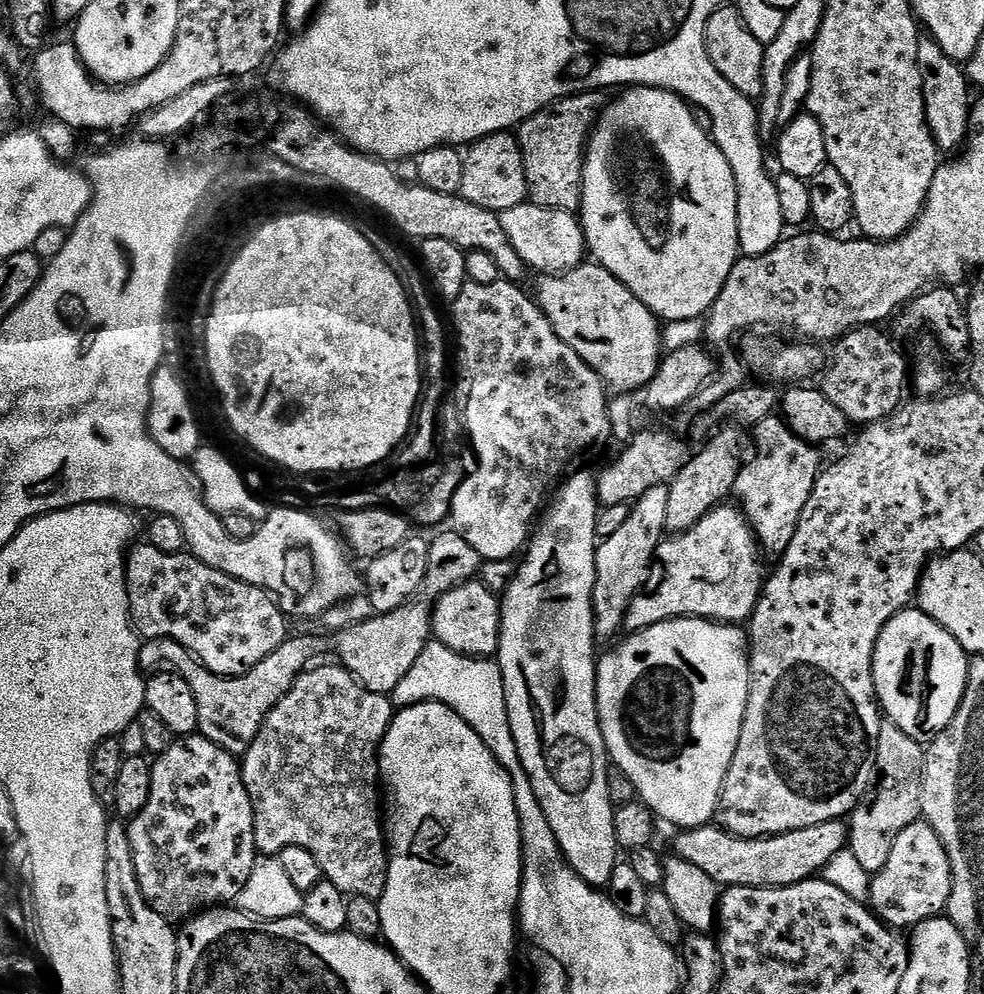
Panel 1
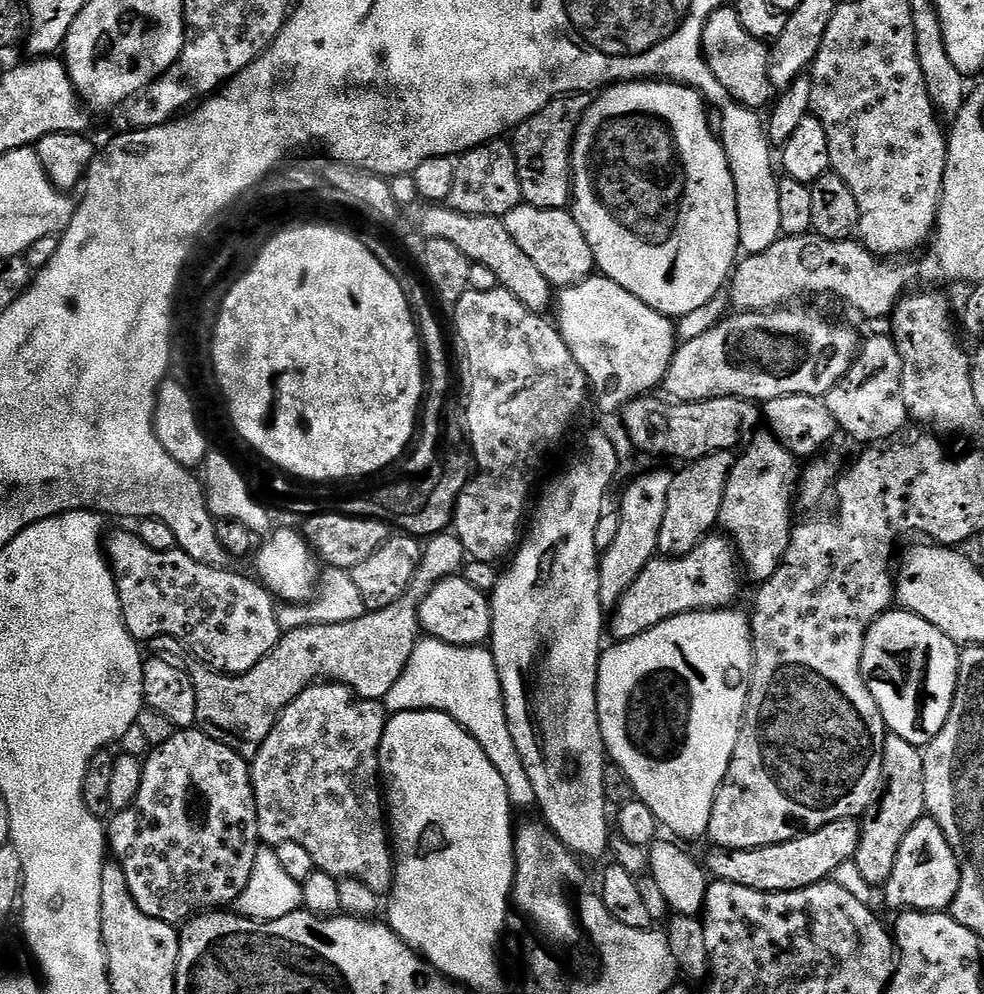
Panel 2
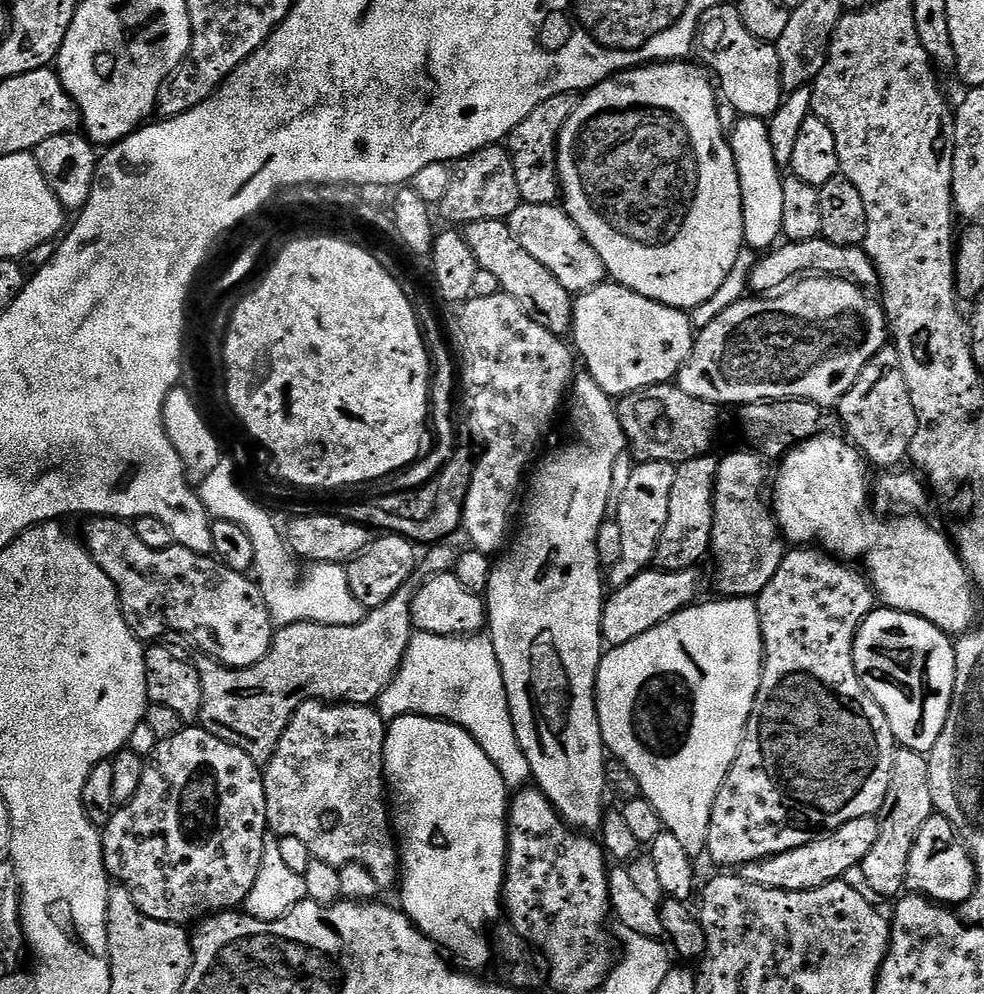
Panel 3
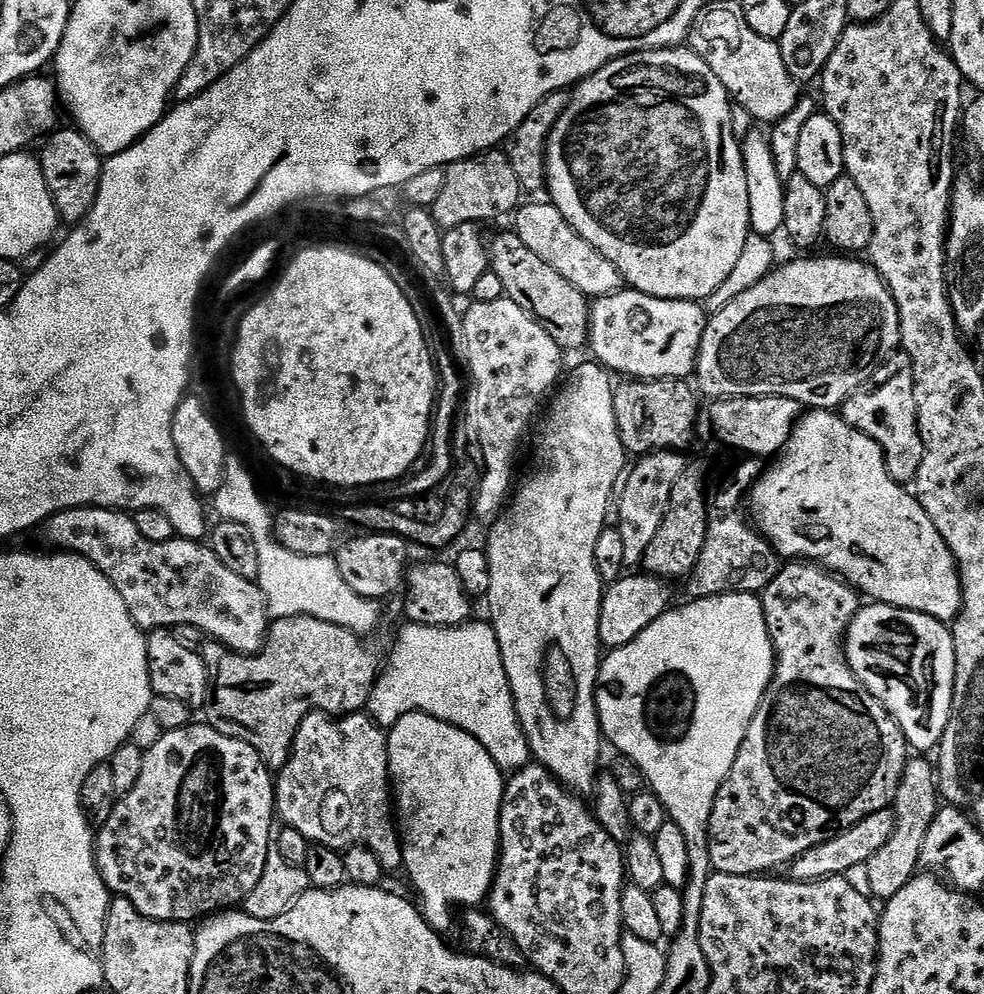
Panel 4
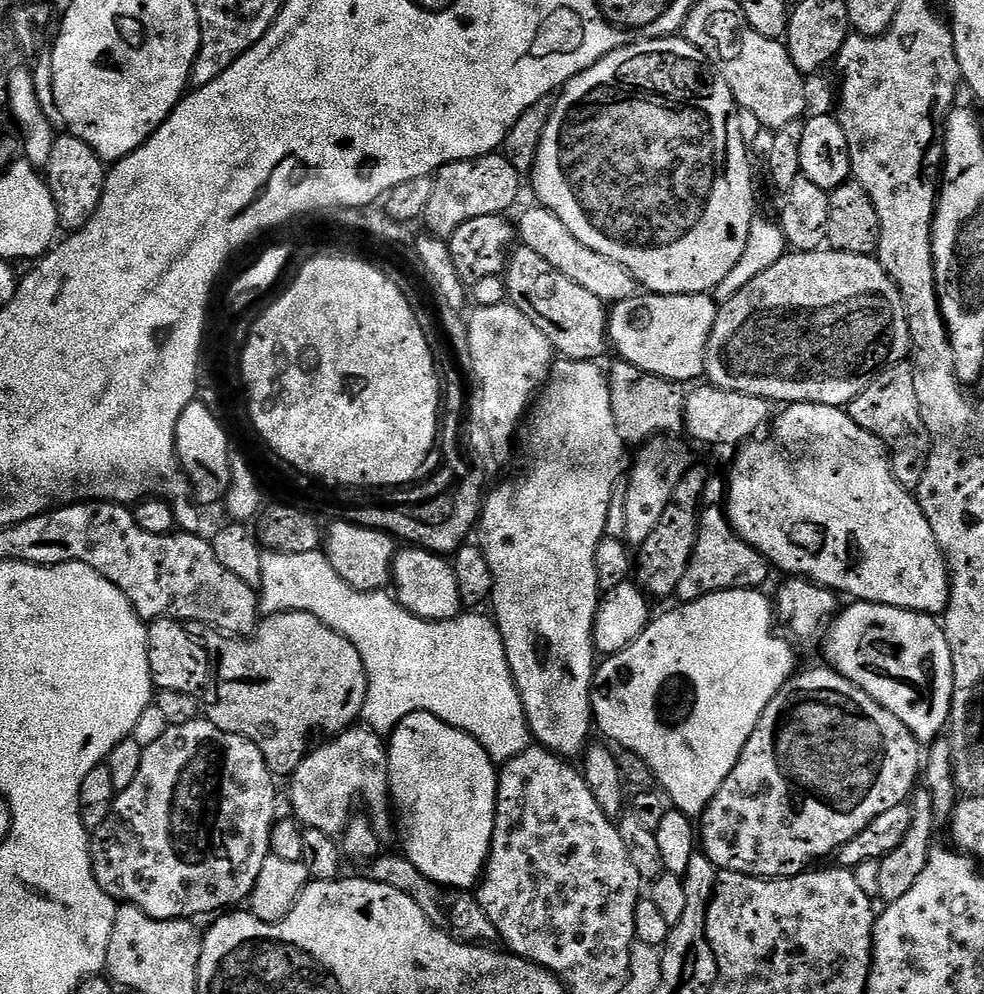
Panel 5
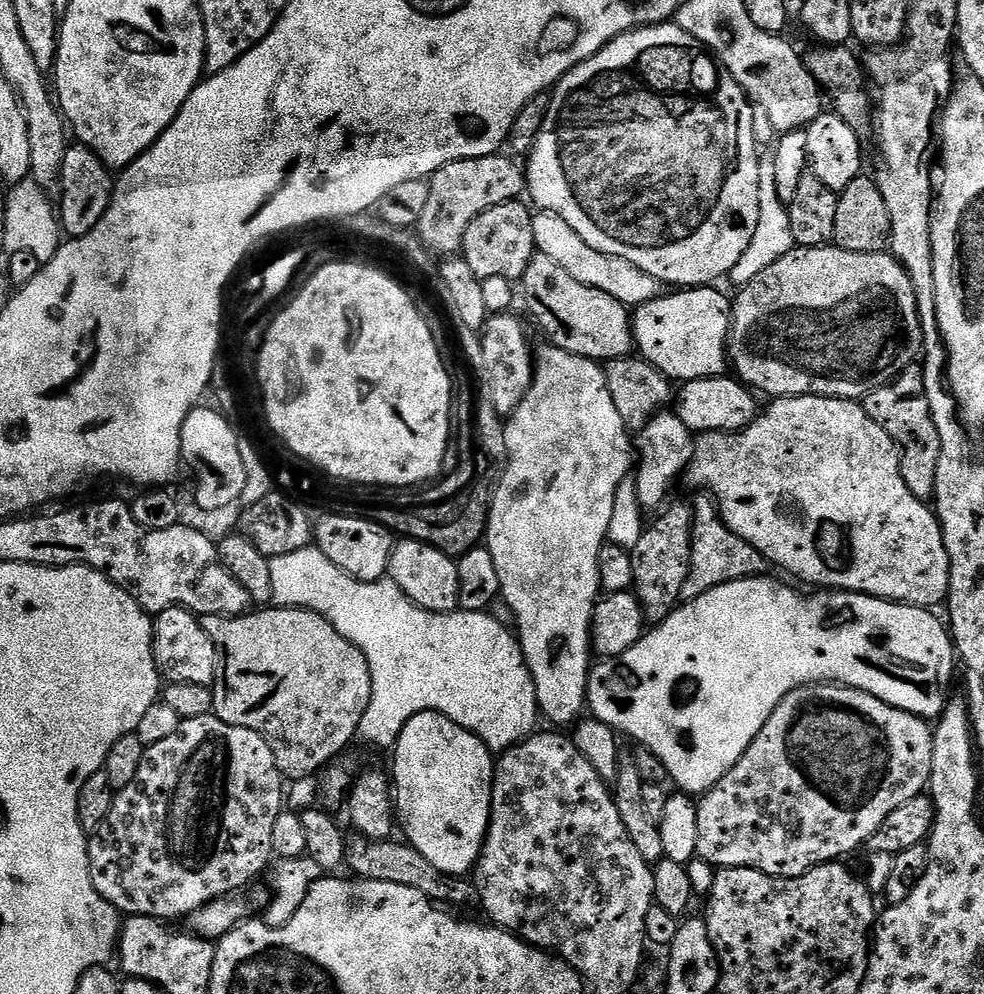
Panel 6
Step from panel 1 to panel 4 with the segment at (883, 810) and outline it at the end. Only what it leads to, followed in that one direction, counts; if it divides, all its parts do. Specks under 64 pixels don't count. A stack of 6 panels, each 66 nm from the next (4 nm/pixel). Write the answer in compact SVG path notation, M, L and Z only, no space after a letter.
M928 758L909 759L896 791L894 834L890 834L890 842L886 842L886 846L882 846L882 850L878 850L878 854L874 854L874 858L867 862L870 890L877 901L887 902L894 898L894 894L900 893L918 874L922 842L926 842L926 830L930 830L930 822L934 822L938 811L936 800L938 801L938 772L933 761L931 764Z

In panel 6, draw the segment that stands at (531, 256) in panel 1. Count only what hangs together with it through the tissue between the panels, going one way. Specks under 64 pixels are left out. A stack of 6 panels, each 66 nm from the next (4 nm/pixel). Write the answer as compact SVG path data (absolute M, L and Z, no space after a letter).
M537 211L532 222L535 251L558 262L558 266L562 266L570 278L578 278L578 282L594 286L594 290L603 290L610 294L610 298L618 298L618 302L629 306L639 306L665 295L665 285L646 274L646 270L638 270L638 266L634 266L634 262L626 262L626 258L607 256L594 250L594 246L586 246L586 242L582 242L582 238L578 238L578 234L574 234L574 230L570 230L570 226L566 226L566 222L562 222L562 218L554 213Z

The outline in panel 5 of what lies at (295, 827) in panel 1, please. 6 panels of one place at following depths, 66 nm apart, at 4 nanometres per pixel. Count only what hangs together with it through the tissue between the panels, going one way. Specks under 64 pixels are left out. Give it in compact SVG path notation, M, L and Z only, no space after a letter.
M353 726L325 740L328 740L325 744L317 743L309 751L298 770L290 777L295 819L304 828L322 830L328 836L339 837L354 815L352 807L356 800L365 800L372 808L370 815L376 831L387 833L391 824L393 827L394 820L390 815L388 750L385 737L367 726Z

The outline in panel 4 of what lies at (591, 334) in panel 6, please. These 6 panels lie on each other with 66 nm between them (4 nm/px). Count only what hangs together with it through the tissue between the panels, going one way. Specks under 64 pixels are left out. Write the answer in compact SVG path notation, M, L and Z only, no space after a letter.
M515 231L500 232L491 238L487 245L487 255L490 257L490 271L498 274L504 287L507 299L518 302L526 314L530 314L558 342L558 346L565 350L580 348L589 343L589 297L578 290L578 286L570 286L558 270L553 270L534 250L526 247L526 242L516 236Z

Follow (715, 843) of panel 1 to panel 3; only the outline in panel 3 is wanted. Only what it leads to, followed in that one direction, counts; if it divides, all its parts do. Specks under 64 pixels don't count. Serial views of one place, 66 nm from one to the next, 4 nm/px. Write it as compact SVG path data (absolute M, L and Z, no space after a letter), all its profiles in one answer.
M876 816L854 818L832 832L813 836L810 842L806 842L806 846L798 846L765 860L745 864L738 874L754 886L766 886L766 890L814 890L818 886L826 886L831 880L843 880L847 872L859 868L862 858L866 858L866 854L870 854L874 847L874 842L878 842L879 829L880 821Z

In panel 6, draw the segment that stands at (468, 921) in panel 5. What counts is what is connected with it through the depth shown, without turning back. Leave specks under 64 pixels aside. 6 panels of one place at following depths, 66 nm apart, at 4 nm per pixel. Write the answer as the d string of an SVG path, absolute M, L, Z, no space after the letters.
M351 833L345 839L343 863L345 869L348 868L351 871L349 873L359 879L388 881L394 882L396 885L410 886L422 893L433 904L447 906L452 910L460 910L456 908L464 908L467 904L475 905L477 903L476 885L471 879L448 876L427 862L426 858L423 858L422 854L418 854L411 845L404 842L398 844L394 841L371 841L359 833Z

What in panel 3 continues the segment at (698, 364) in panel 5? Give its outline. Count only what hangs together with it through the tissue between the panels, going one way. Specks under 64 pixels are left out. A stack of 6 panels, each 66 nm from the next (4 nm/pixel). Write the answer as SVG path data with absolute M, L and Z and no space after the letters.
M605 282L598 285L596 288L590 289L588 292L579 293L575 297L574 303L572 305L572 331L570 333L571 339L576 339L576 344L574 343L575 351L584 359L584 364L586 367L587 375L594 378L594 382L598 382L598 386L602 386L602 390L607 396L613 398L619 398L622 396L629 396L632 392L637 392L643 388L649 388L655 384L667 384L669 382L675 381L680 374L680 368L685 362L690 358L692 353L692 341L694 339L694 329L692 327L691 315L683 308L671 308L665 304L660 304L656 300L651 300L646 298L642 294L638 294L634 290L629 288L623 288L621 284L615 282Z

